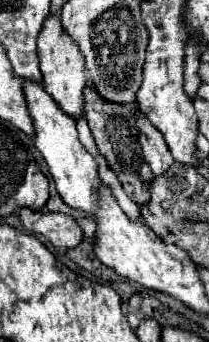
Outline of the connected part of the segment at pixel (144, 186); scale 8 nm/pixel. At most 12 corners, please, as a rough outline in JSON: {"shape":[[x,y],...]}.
{"shape":[[85,89],[99,155],[141,207],[153,173],[141,155],[135,105]]}

